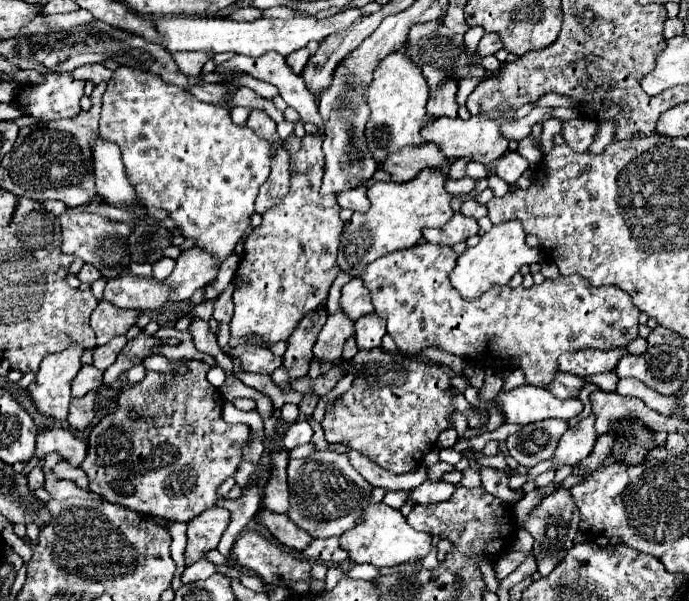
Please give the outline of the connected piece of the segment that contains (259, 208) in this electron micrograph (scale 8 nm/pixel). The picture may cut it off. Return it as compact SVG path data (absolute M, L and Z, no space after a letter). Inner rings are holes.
M281 146L273 156L271 174L267 182L259 188L259 196L255 200L255 212L263 214L271 206L275 206L277 200L287 194L287 190L289 190L289 150Z

